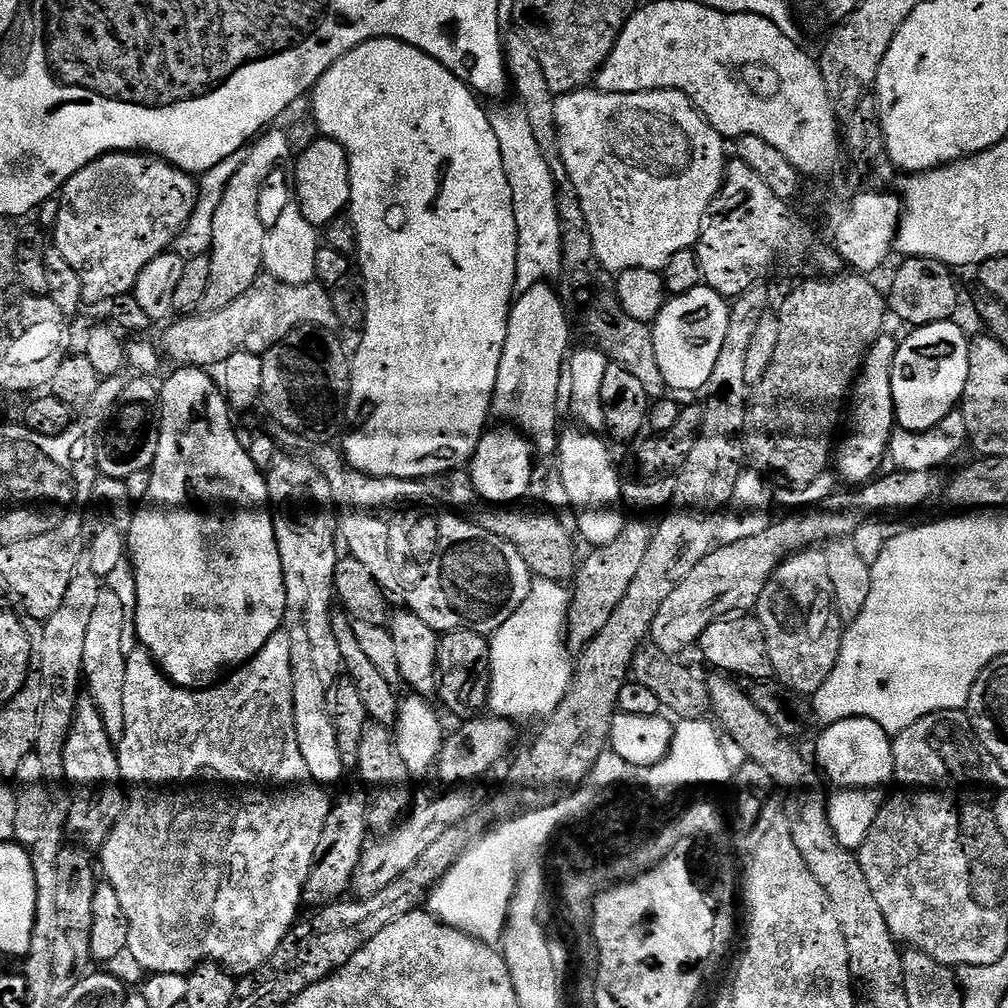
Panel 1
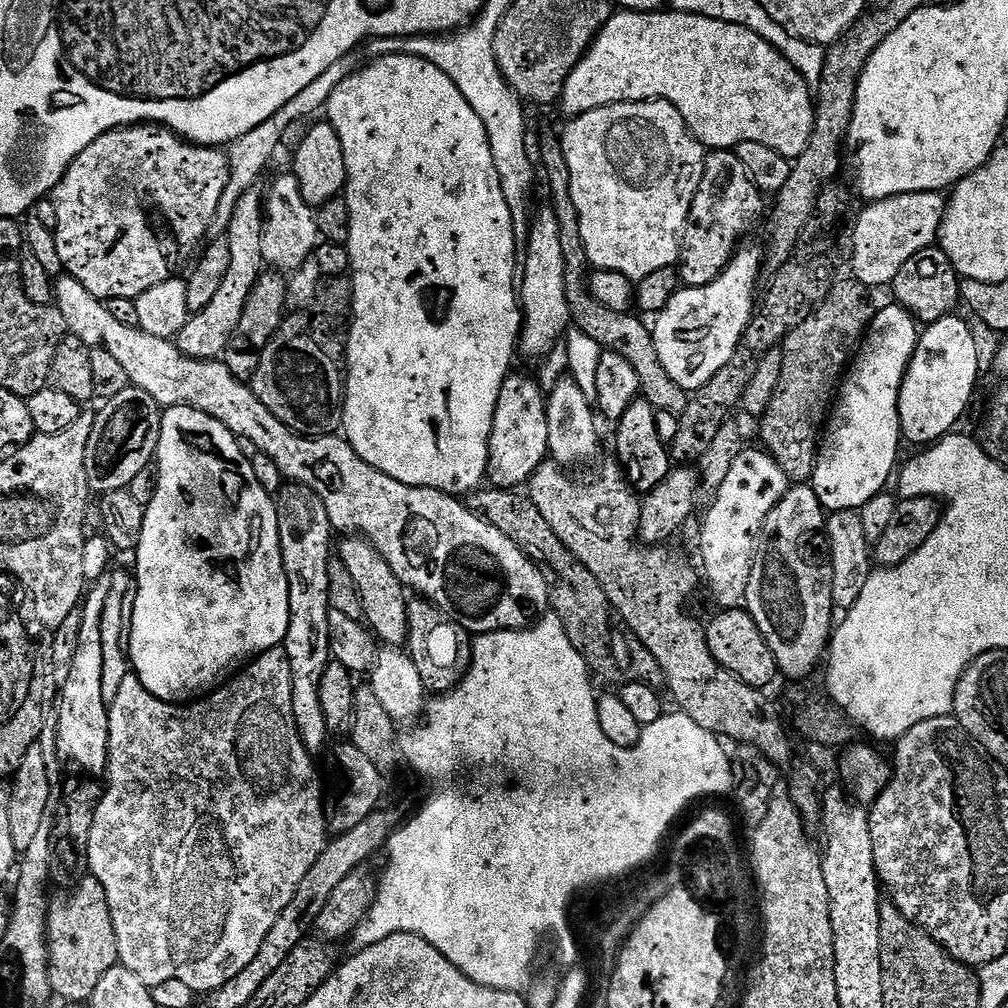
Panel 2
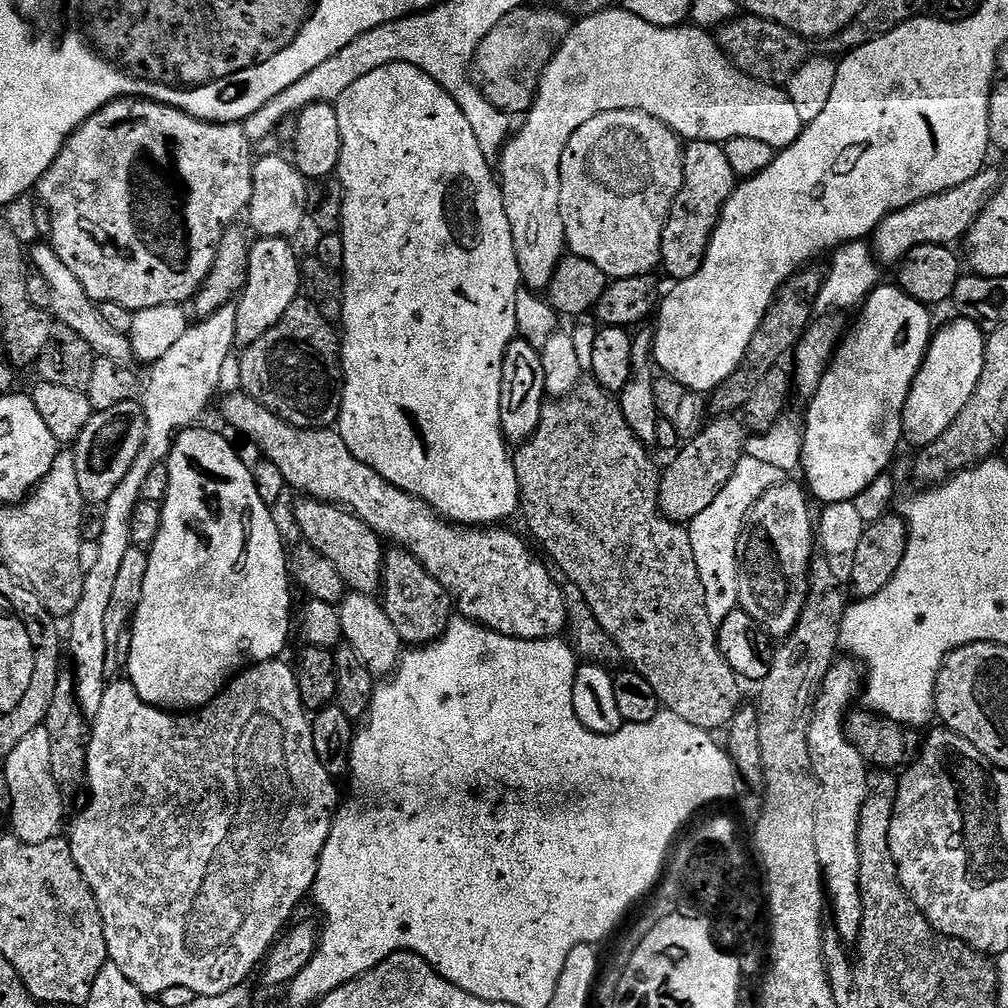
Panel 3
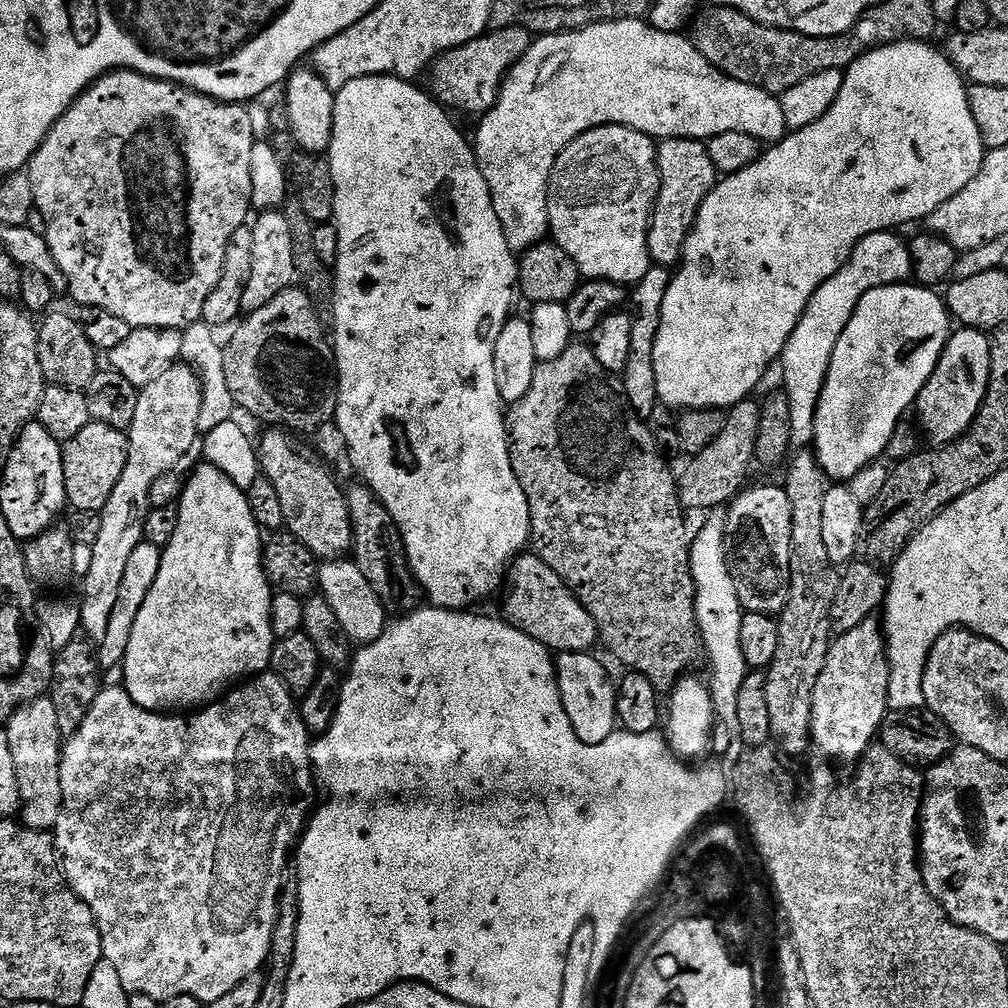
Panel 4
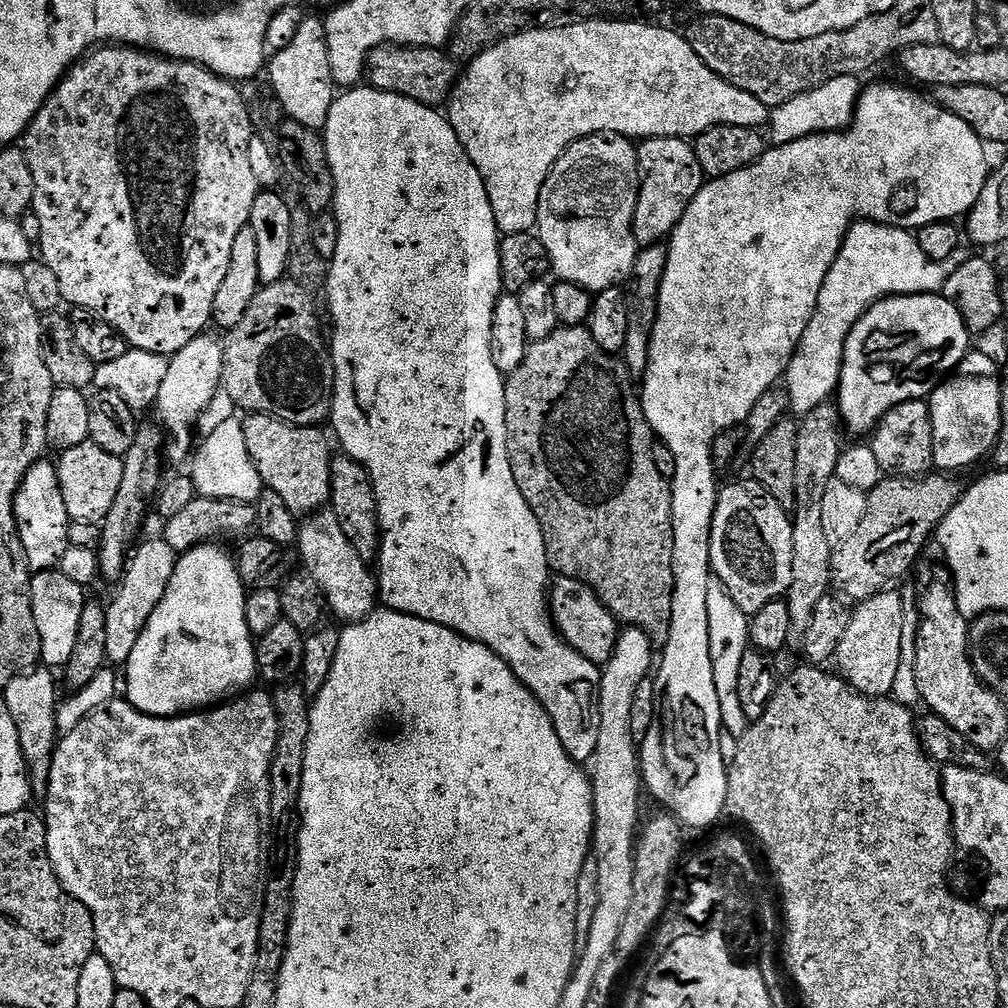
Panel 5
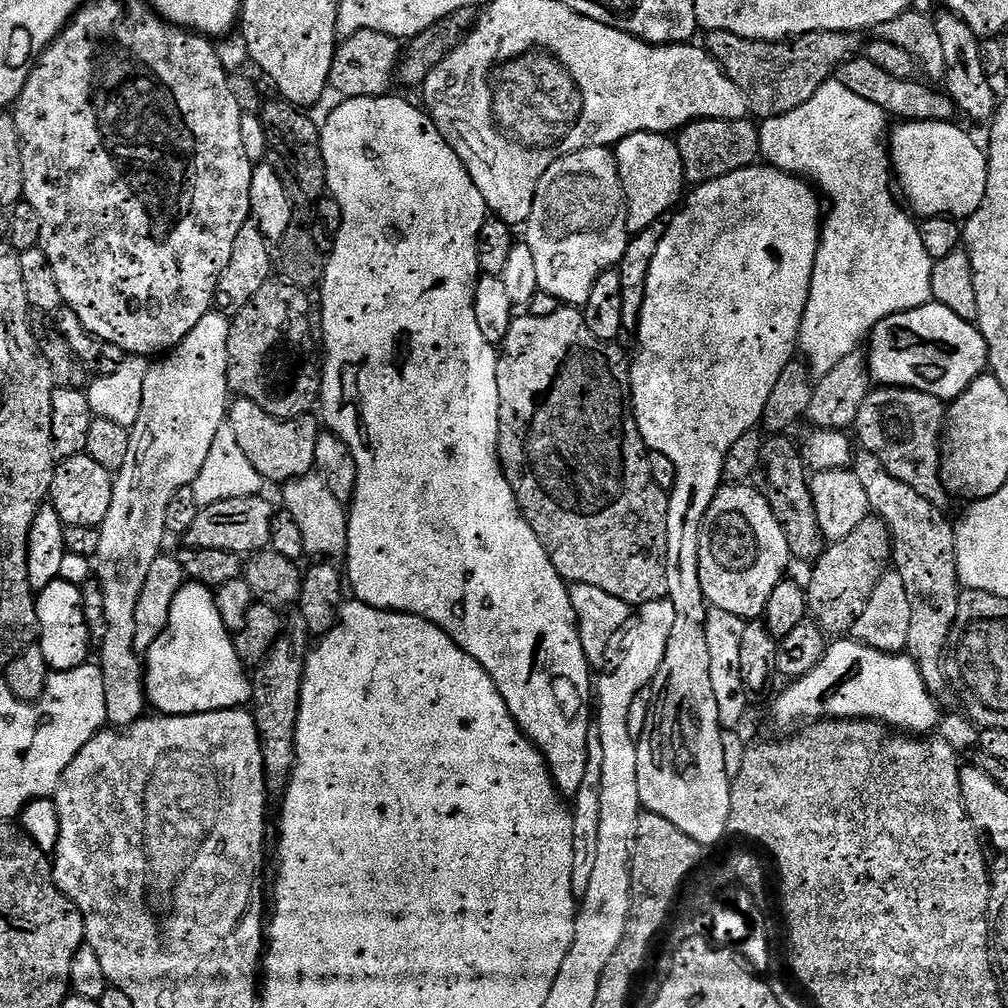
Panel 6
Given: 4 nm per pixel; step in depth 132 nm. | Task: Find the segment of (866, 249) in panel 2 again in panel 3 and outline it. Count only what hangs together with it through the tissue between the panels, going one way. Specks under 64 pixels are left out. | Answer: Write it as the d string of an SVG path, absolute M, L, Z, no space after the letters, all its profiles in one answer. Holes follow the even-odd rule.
M992 166L985 167L970 182L962 182L962 186L954 186L954 190L946 190L937 196L911 204L901 212L888 216L877 226L874 233L874 251L881 265L899 265L904 255L923 244L955 245L955 240L963 241L974 222L984 213L984 207L992 201L992 196L1002 183L1000 172Z

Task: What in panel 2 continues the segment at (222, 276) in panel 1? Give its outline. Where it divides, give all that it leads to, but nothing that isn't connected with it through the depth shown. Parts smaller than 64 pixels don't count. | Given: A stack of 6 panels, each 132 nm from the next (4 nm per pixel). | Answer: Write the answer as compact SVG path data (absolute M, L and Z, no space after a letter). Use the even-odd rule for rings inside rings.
M257 186L246 190L238 206L234 206L234 218L230 218L227 235L230 242L230 270L226 270L226 279L218 289L218 294L214 294L210 306L189 315L186 326L181 330L178 346L186 356L193 356L196 360L211 360L219 357L242 318L242 310L246 310L250 290L254 290L261 272L266 268L262 254L265 196L265 189Z

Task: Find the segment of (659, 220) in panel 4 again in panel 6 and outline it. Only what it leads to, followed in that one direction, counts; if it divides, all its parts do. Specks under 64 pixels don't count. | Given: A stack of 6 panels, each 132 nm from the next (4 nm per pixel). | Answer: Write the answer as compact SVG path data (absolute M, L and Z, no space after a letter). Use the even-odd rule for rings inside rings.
M662 132L630 134L615 145L614 151L628 206L626 226L629 233L635 234L646 230L646 226L654 226L654 222L665 219L685 199L682 154L678 154L678 146L671 135Z

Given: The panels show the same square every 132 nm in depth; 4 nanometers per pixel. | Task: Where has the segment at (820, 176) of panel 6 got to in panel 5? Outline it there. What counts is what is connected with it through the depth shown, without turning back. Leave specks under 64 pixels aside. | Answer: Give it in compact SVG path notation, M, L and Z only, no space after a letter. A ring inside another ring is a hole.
M856 76L834 78L830 82L826 82L814 90L810 90L806 94L798 94L794 98L790 98L790 102L782 102L782 106L771 109L766 125L766 132L770 137L770 140L770 135L772 135L771 143L773 145L789 144L798 138L806 138L807 136L813 136L814 134L844 131L844 129L852 123L852 116L856 113L856 103L860 100L862 84L859 84L858 81L859 79L857 79ZM872 220L855 221L842 242L842 250L834 266L826 274L826 282L822 282L818 306L788 363L786 395L789 409L802 418L810 414L810 410L833 399L840 386L846 338L868 307L888 296L939 293L946 278L968 261L968 257L969 253L961 250L949 260L932 260L922 254L922 246L918 246L915 235L909 229L891 228L888 224L875 224Z

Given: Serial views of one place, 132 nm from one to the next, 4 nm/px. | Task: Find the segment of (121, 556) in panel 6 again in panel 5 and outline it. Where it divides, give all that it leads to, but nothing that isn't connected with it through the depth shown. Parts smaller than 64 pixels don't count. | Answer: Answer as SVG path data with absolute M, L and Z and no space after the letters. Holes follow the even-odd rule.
M208 335L195 336L182 351L169 359L166 378L162 381L162 390L158 390L158 398L154 405L155 411L160 411L161 421L159 420L159 423L168 439L166 444L167 455L169 452L176 460L185 459L184 461L187 461L189 459L194 448L194 440L192 444L192 423L203 414L204 407L215 398L216 392L218 396L218 385L221 383L224 374L224 345L219 339L216 341L214 337Z

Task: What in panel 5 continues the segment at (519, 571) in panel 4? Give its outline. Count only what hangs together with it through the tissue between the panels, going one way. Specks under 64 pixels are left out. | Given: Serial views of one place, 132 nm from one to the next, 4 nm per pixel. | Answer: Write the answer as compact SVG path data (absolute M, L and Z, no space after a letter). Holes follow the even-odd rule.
M556 576L550 584L548 611L552 614L552 623L560 633L561 640L565 640L571 648L578 650L582 658L598 666L608 663L616 645L618 621L600 601L598 594L590 590L590 586L569 576Z

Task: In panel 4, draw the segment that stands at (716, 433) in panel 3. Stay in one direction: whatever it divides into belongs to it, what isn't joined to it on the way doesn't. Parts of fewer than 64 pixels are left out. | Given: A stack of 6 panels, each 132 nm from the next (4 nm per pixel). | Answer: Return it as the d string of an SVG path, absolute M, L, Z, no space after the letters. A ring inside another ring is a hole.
M749 398L727 409L724 429L718 434L718 438L714 438L714 442L710 442L710 446L706 446L697 456L691 457L687 461L688 469L679 473L678 495L685 509L723 509L740 495L745 487L744 479L748 476L748 467L753 467L756 459L760 404L754 401L755 399Z

